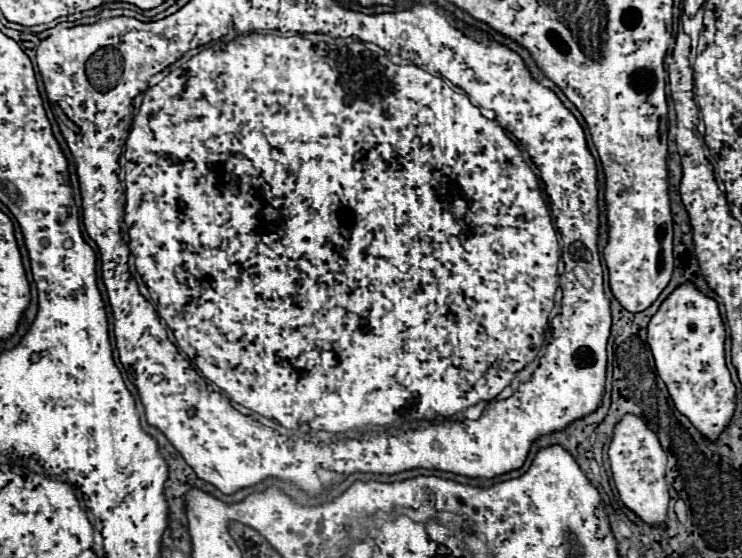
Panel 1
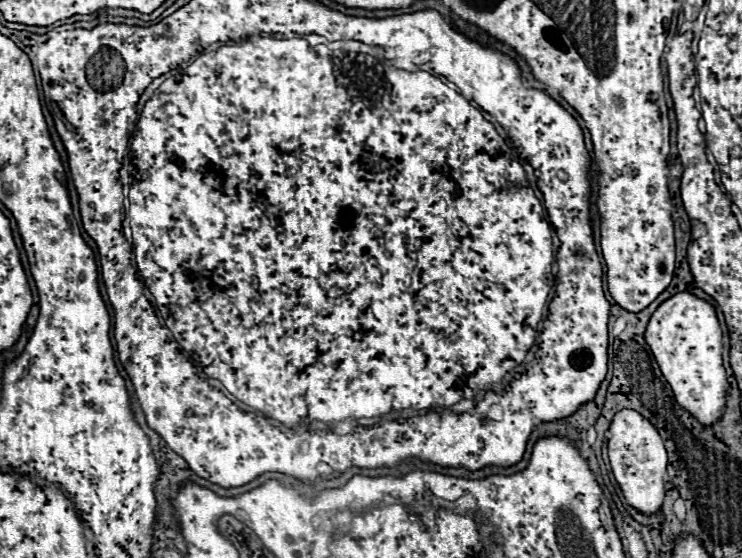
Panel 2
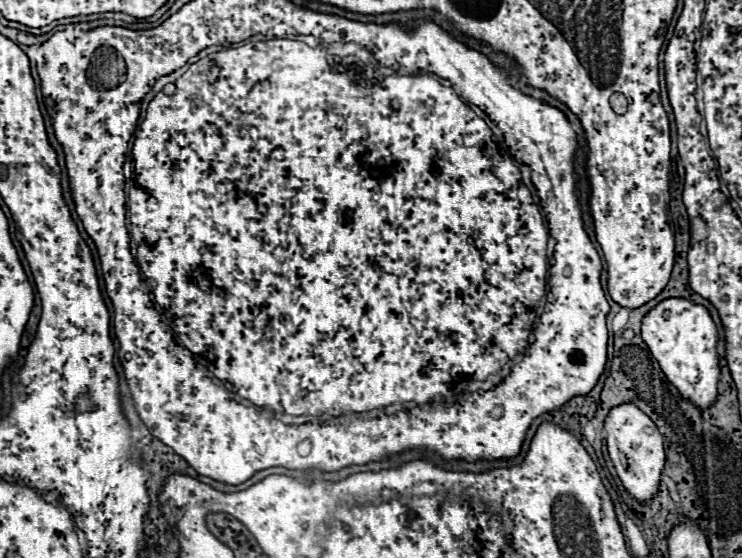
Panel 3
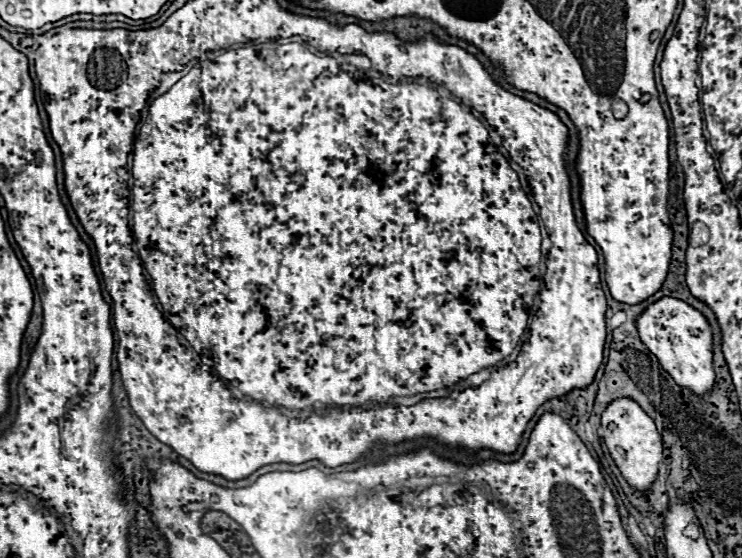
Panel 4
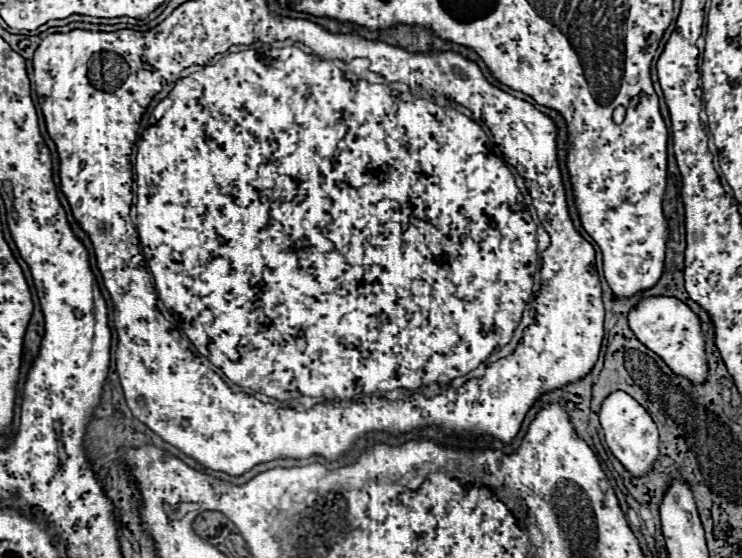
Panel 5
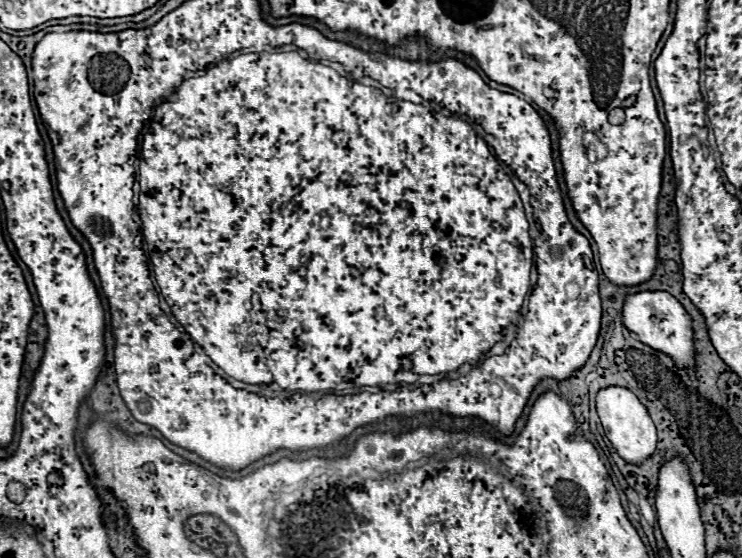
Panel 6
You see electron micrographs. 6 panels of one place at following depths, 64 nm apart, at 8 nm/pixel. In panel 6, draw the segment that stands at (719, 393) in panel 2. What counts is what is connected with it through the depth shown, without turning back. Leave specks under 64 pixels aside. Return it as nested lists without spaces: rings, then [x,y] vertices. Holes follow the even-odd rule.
[[[640,292],[640,294],[628,296],[624,304],[624,326],[630,332],[634,332],[640,342],[670,356],[676,368],[684,368],[684,370],[696,368],[692,318],[684,310],[684,306],[668,292]]]

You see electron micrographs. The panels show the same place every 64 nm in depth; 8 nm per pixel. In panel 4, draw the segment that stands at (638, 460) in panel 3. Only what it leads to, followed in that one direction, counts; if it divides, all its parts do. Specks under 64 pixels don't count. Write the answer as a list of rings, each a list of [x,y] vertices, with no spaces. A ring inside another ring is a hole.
[[[628,398],[614,400],[602,414],[602,438],[614,458],[622,478],[638,492],[650,490],[652,482],[656,480],[658,466],[662,462],[662,436],[654,426],[654,420],[634,402]]]

